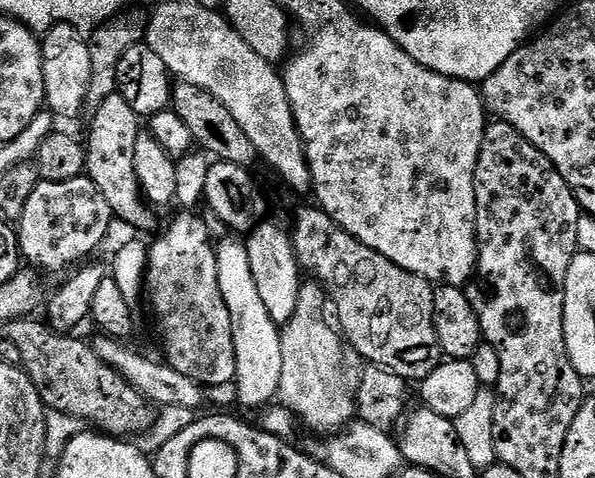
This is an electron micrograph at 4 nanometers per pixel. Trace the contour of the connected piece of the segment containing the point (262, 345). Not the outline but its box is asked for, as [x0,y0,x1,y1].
[215,241,283,411]

